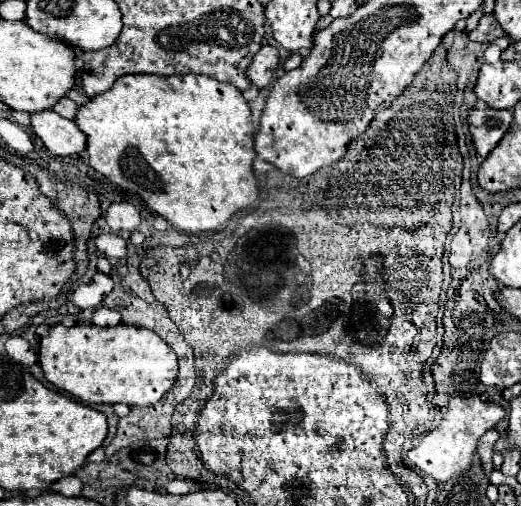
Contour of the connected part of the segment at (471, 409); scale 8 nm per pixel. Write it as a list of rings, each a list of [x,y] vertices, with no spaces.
[[[453,397],[447,407],[447,415],[441,419],[439,427],[429,431],[417,447],[409,451],[409,463],[421,471],[431,475],[437,481],[447,481],[453,475],[461,475],[471,467],[473,453],[477,449],[479,437],[493,429],[505,417],[505,409],[493,401],[483,401],[481,397]]]

